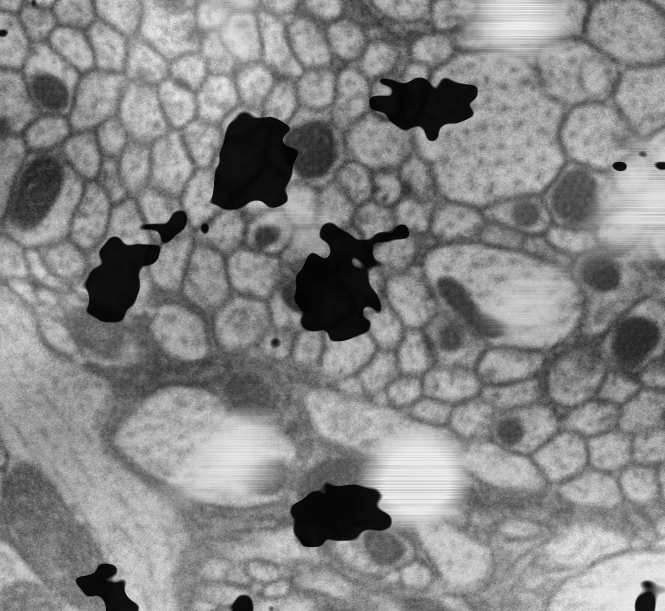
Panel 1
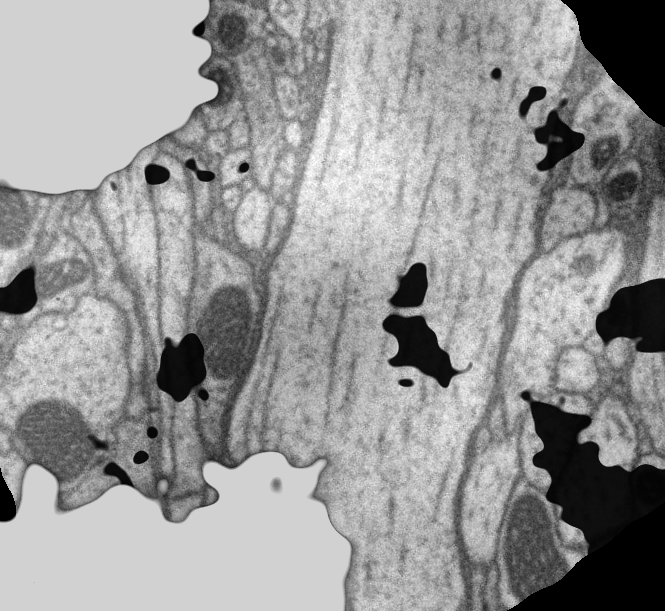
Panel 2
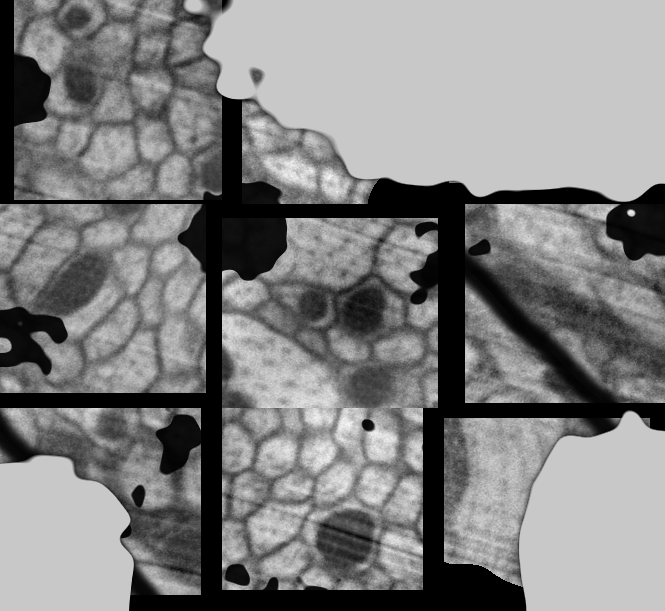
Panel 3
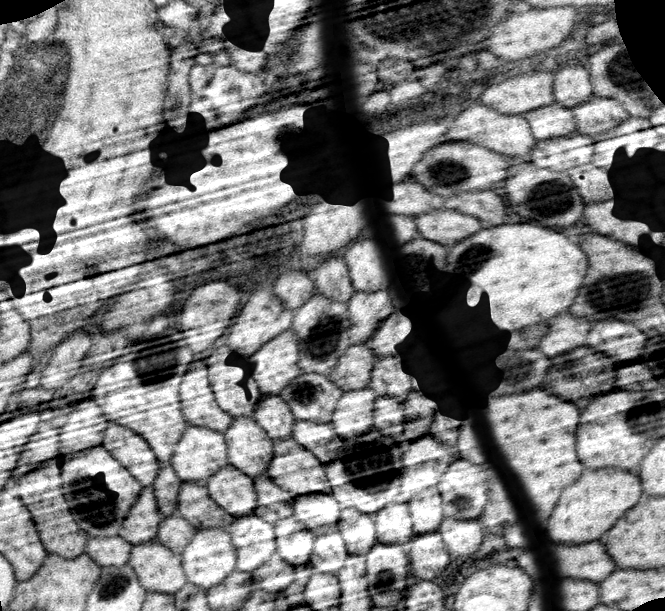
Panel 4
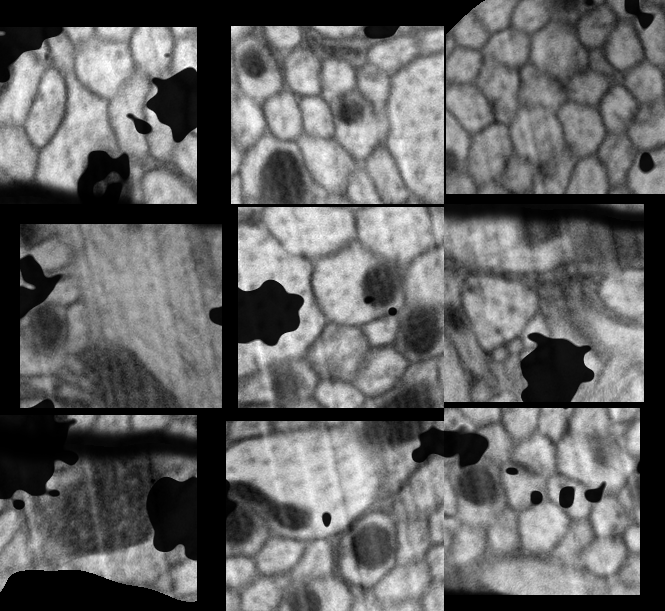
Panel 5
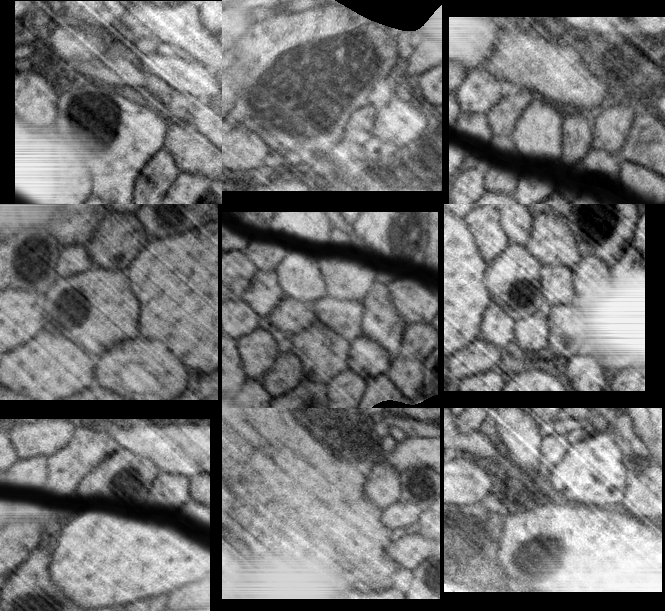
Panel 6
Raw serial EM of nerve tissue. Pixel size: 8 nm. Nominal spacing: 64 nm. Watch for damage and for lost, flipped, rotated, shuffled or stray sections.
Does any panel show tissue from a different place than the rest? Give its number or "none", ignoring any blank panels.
2

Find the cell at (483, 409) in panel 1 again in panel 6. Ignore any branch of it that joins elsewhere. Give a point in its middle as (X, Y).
(167, 491)

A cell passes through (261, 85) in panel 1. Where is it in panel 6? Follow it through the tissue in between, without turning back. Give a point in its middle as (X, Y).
(237, 319)

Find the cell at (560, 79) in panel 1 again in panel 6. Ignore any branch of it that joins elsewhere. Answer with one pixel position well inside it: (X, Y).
(147, 371)

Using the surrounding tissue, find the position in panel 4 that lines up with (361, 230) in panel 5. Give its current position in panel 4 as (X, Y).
(645, 480)

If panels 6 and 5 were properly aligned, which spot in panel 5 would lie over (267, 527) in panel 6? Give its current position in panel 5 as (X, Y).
(197, 287)

